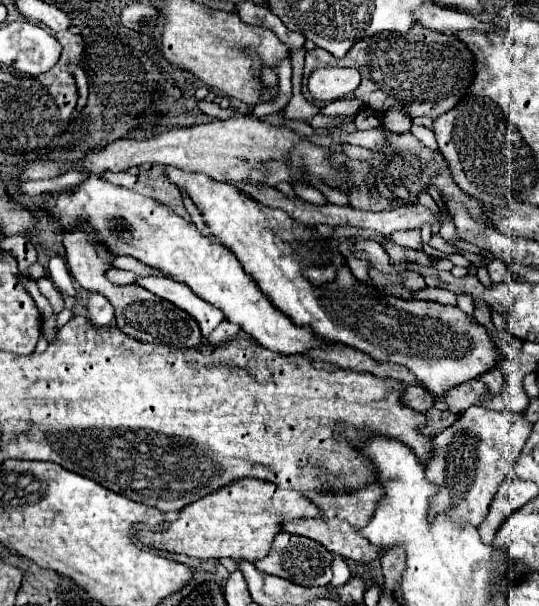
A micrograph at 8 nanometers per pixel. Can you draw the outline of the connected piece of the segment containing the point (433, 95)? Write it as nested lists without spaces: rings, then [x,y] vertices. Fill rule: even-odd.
[[[415,23],[407,33],[379,33],[357,41],[345,59],[335,59],[331,53],[315,47],[307,51],[303,68],[303,95],[316,103],[307,91],[307,79],[313,69],[323,67],[355,67],[361,73],[361,85],[353,91],[353,97],[361,97],[365,107],[375,111],[387,111],[401,107],[411,117],[427,115],[431,119],[447,113],[467,93],[473,79],[473,55],[453,35],[443,35]]]

